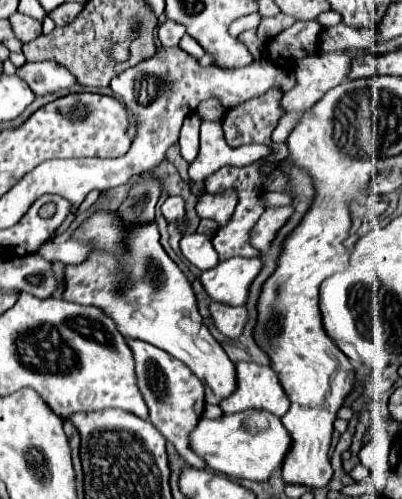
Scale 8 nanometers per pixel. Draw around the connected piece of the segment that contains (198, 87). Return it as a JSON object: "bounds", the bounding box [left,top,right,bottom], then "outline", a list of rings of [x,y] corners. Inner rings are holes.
{"bounds":[24,48,296,212],"outline":[[[164,48],[162,54],[156,54],[138,66],[128,68],[120,76],[112,78],[110,88],[122,96],[122,102],[132,112],[136,120],[136,136],[130,150],[120,158],[78,158],[78,160],[48,160],[28,172],[24,178],[40,178],[40,182],[62,182],[62,198],[72,204],[76,212],[84,202],[90,190],[106,190],[112,186],[126,184],[144,174],[152,174],[164,158],[166,150],[178,140],[182,120],[194,112],[194,108],[206,100],[216,98],[224,109],[240,106],[240,102],[258,98],[268,90],[276,88],[280,92],[290,90],[296,84],[294,70],[280,70],[266,58],[254,60],[250,66],[232,70],[222,70],[216,66],[202,68],[192,56],[184,50]]]}

